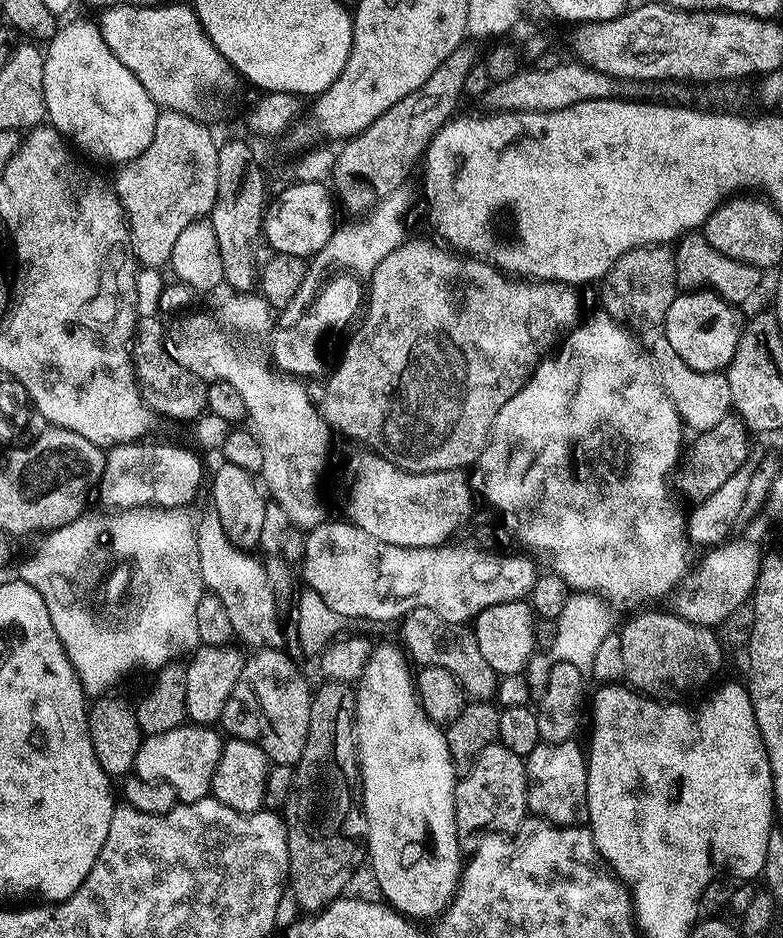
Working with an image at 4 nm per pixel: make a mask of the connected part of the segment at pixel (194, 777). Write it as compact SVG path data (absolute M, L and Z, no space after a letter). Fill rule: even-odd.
M181 726L174 730L166 730L166 734L161 736L144 736L136 755L135 775L142 781L169 784L176 792L176 799L179 803L189 804L205 799L212 789L212 778L222 747L221 733L219 731L216 733L216 730L212 726Z

